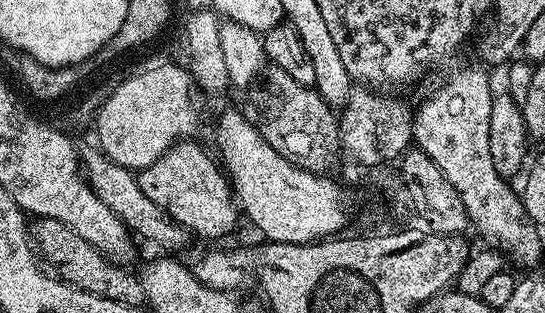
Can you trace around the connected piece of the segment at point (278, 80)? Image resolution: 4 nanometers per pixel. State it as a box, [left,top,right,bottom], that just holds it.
[249,66,341,176]

